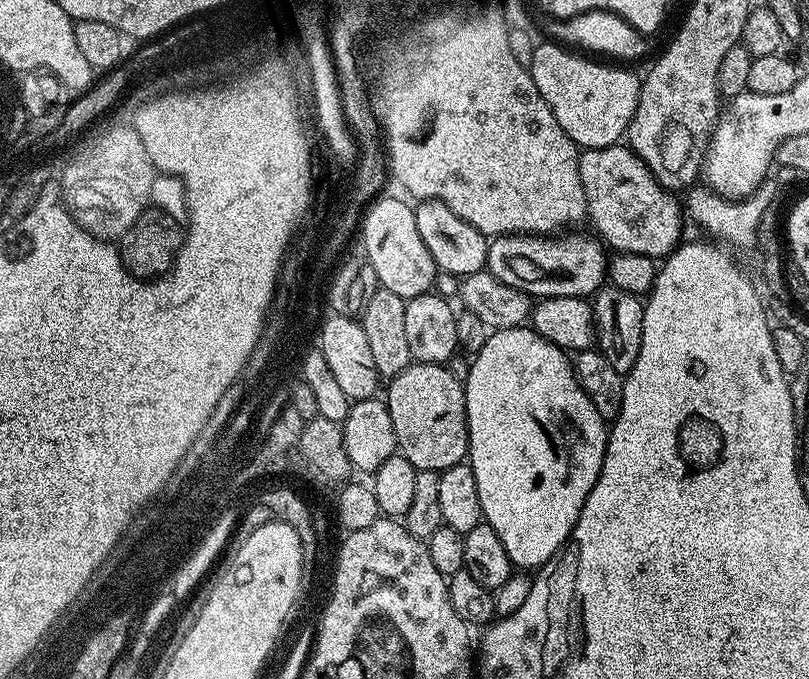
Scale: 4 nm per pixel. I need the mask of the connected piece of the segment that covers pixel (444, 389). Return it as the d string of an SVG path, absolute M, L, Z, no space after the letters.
M412 362L387 386L386 403L390 410L390 422L394 422L399 455L406 457L417 470L439 473L467 457L468 415L464 386L462 381L454 378L448 367Z

